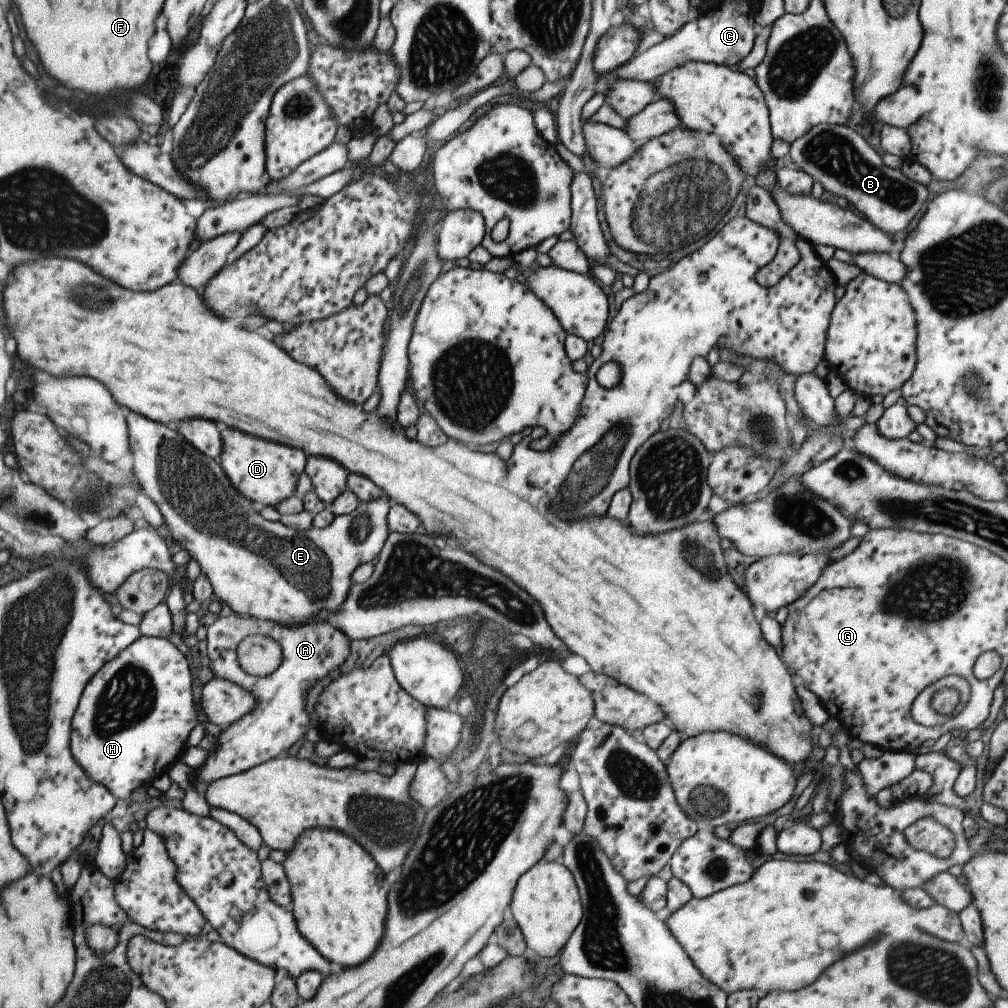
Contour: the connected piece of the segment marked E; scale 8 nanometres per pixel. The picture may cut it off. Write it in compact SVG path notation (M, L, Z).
M131 411L127 412L127 432L129 432L129 441L131 444L131 456L133 457L133 476L135 480L139 482L139 488L141 492L147 496L155 505L161 516L163 516L163 524L169 532L169 536L181 546L181 549L187 550L190 560L195 560L196 564L199 564L201 568L201 574L207 576L211 584L211 590L213 591L217 599L225 603L235 615L238 614L248 614L249 617L261 620L261 621L271 621L271 622L280 622L281 624L287 624L291 626L293 630L297 628L303 628L303 626L313 626L313 624L324 623L325 620L322 618L323 612L335 612L341 602L345 600L349 588L351 588L351 574L355 572L355 568L359 564L370 563L373 558L377 557L385 540L388 536L388 527L386 524L386 515L390 506L387 506L388 497L386 495L379 496L375 500L369 500L369 502L358 502L357 507L353 512L349 512L345 515L340 515L335 517L335 520L331 522L326 528L312 528L306 529L305 531L294 530L288 527L285 527L283 522L268 522L263 520L255 510L252 508L252 503L249 500L245 500L243 496L231 486L231 482L227 479L227 476L223 473L223 470L220 468L219 464L215 460L211 460L198 452L191 444L188 444L184 439L169 430L167 426L163 426L159 422L151 421L149 418L143 417L139 414L133 413Z

